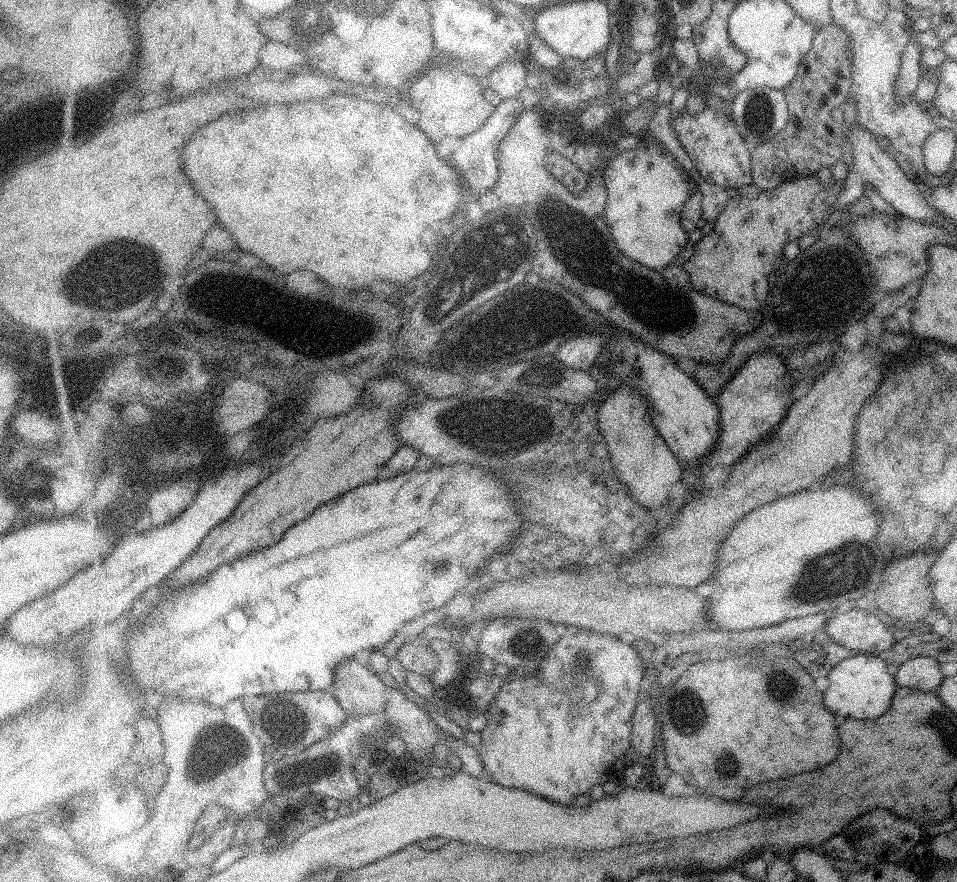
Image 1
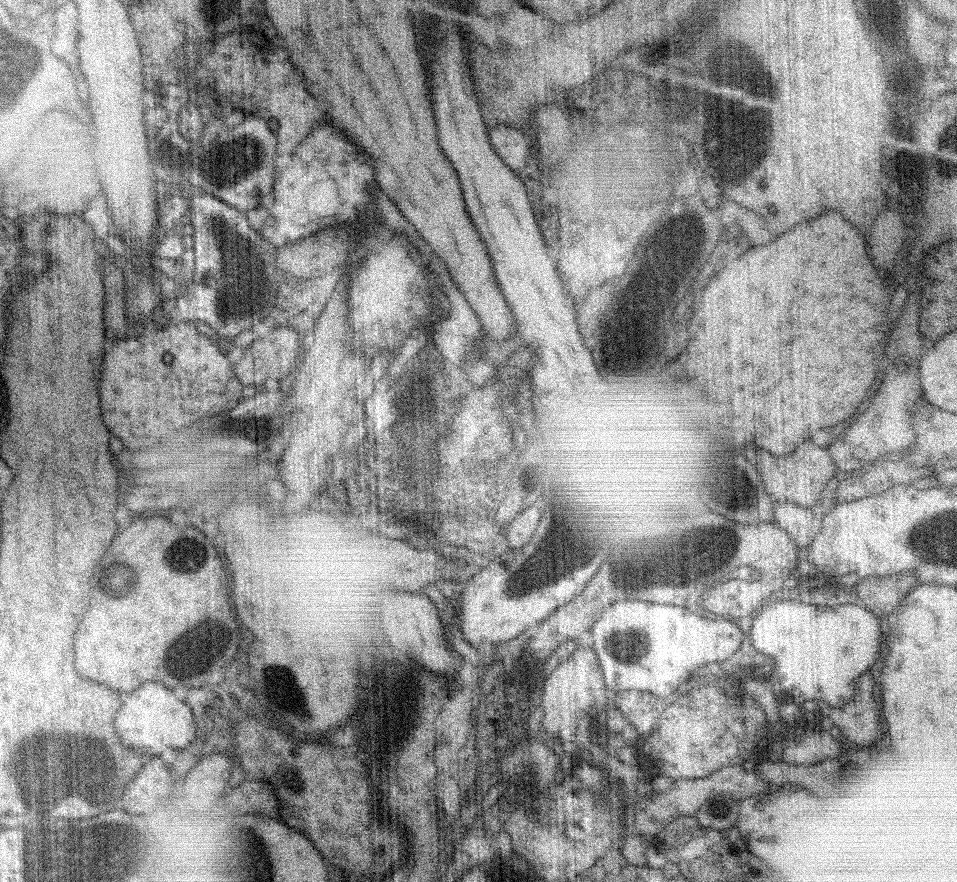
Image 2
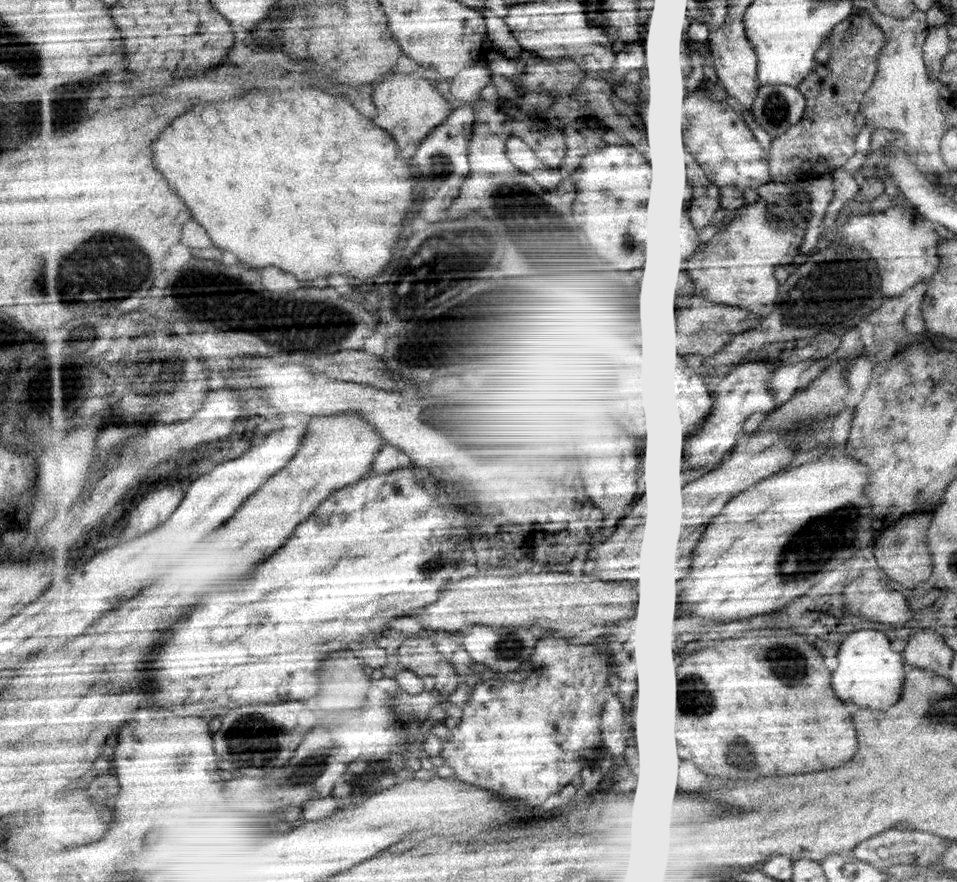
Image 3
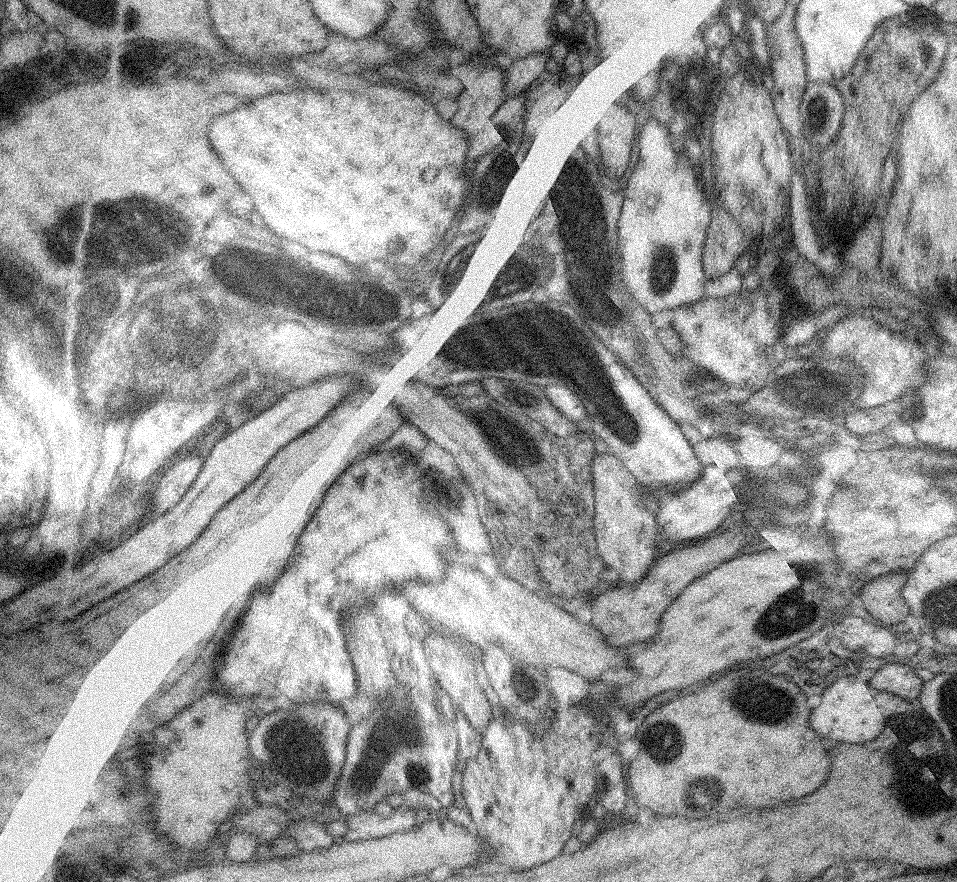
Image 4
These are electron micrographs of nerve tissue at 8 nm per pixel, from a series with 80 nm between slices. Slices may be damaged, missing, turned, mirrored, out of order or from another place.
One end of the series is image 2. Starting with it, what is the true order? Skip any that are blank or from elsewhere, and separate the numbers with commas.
2, 4, 3, 1

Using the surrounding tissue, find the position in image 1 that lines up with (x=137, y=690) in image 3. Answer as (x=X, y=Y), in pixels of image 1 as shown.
(x=176, y=670)

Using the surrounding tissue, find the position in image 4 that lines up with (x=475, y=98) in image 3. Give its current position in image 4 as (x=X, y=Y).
(x=543, y=67)

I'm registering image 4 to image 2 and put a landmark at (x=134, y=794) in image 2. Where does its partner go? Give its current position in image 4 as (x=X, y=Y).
(x=904, y=697)

